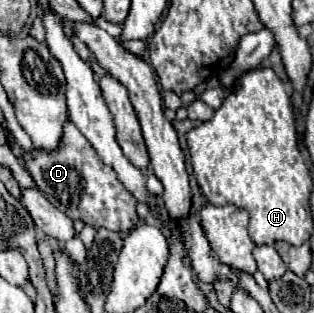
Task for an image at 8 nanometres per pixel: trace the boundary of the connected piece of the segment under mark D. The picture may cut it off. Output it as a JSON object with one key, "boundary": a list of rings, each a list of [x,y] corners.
{"boundary":[[[72,122],[64,124],[60,152],[32,150],[32,154],[24,154],[24,160],[38,190],[74,220],[84,220],[88,226],[108,228],[114,232],[128,232],[138,224],[136,200],[132,200],[132,194],[120,184],[120,180],[116,180],[116,172],[100,162],[92,144],[88,144]]]}

